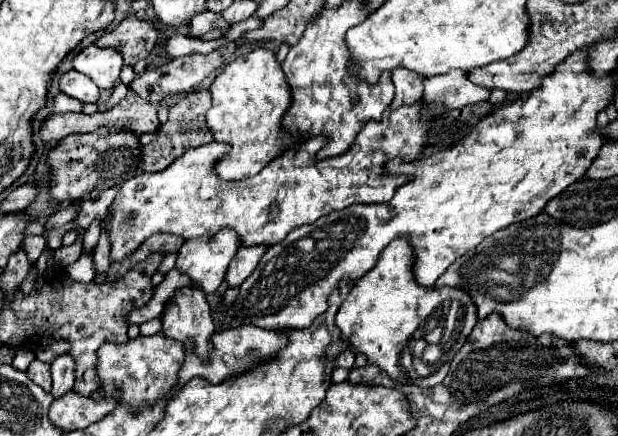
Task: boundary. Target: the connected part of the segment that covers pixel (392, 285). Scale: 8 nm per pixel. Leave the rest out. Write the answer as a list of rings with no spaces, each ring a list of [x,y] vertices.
[[[396,238],[382,250],[374,270],[362,278],[362,282],[356,282],[344,304],[340,306],[336,314],[336,326],[342,332],[342,338],[350,342],[350,348],[354,352],[366,354],[368,362],[380,366],[388,376],[402,384],[414,384],[414,386],[436,386],[440,382],[440,374],[434,376],[418,376],[408,374],[404,366],[400,364],[400,354],[408,346],[408,340],[412,334],[442,306],[444,300],[460,300],[462,304],[470,306],[472,300],[464,290],[454,290],[450,286],[442,288],[424,288],[414,278],[414,248],[410,246],[408,238]]]

